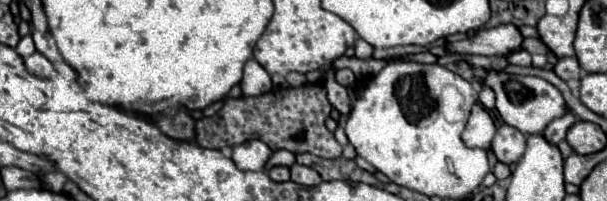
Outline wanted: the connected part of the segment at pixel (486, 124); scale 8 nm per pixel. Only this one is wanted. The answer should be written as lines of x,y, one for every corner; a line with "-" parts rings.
475,103
473,109
471,109
467,127
465,127
465,131
463,131
463,141
465,141
465,145
485,149
485,147
491,143
493,135
495,135
495,123
493,123
491,115
487,113
487,109
485,109
483,105

